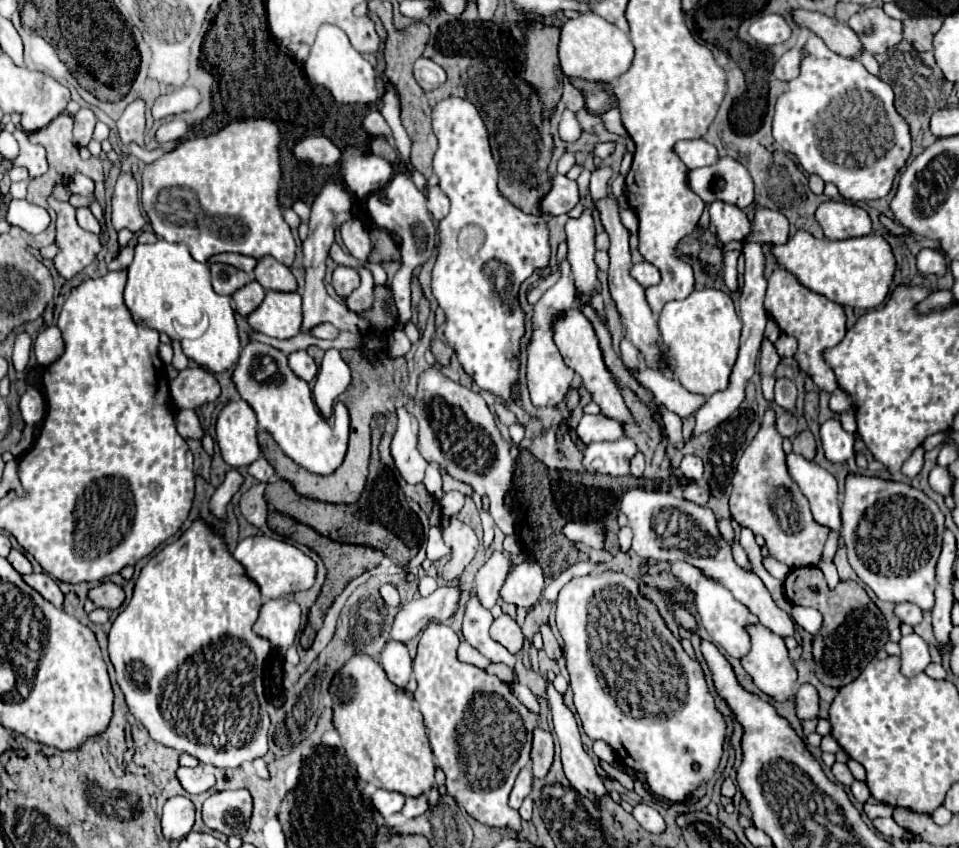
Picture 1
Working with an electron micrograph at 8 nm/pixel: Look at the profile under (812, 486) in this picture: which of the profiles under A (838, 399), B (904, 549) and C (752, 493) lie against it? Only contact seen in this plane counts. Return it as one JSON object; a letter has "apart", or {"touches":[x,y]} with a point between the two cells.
{"A":"apart","B":{"touches":[840,514]},"C":{"touches":[805,496]}}

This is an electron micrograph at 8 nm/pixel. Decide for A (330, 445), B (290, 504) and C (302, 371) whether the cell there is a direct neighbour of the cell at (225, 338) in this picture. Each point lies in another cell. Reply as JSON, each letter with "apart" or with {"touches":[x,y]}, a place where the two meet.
{"A":{"touches":[238,357]},"B":"apart","C":"apart"}

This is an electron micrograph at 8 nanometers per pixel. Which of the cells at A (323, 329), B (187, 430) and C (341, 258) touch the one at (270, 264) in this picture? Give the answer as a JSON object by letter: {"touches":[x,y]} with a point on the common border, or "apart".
{"A":"apart","B":"apart","C":"apart"}

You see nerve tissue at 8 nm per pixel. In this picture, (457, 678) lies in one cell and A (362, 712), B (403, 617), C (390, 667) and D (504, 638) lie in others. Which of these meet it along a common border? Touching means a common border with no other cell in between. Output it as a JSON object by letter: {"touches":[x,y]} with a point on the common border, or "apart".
{"A":{"touches":[425,728]},"B":{"touches":[432,622]},"C":{"touches":[411,667]},"D":"apart"}

